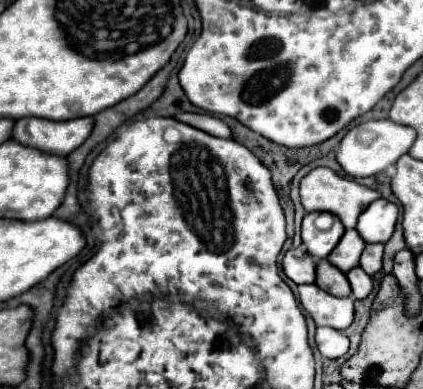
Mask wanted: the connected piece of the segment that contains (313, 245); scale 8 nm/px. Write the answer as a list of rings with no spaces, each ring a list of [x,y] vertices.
[[[310,212],[302,220],[302,242],[310,256],[326,258],[340,242],[342,234],[344,226],[340,226],[340,220],[332,214]]]

